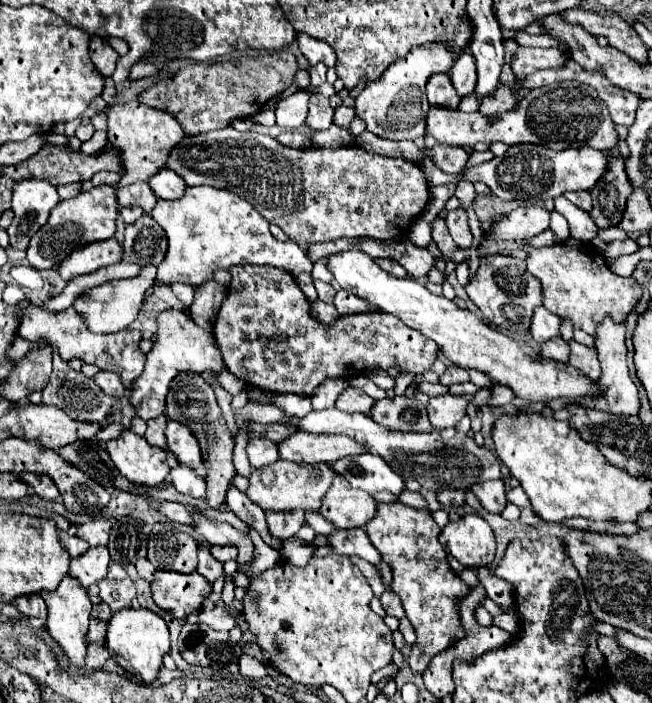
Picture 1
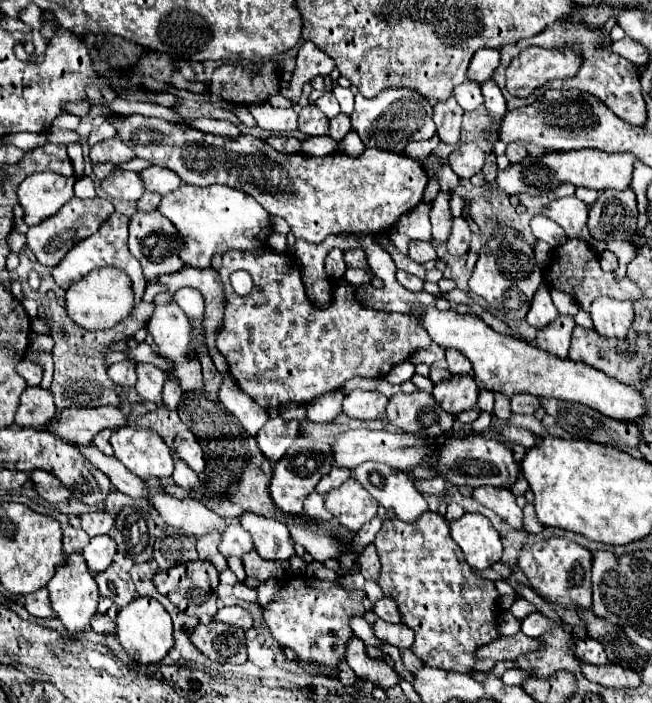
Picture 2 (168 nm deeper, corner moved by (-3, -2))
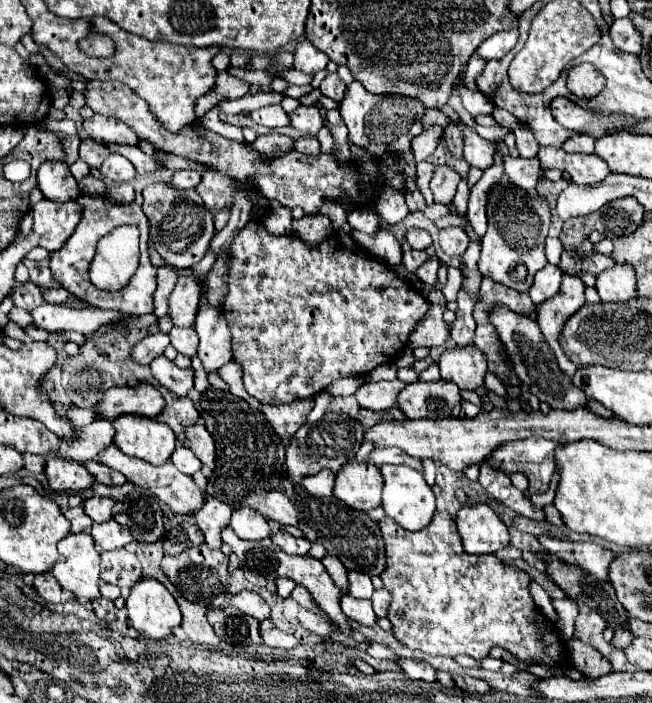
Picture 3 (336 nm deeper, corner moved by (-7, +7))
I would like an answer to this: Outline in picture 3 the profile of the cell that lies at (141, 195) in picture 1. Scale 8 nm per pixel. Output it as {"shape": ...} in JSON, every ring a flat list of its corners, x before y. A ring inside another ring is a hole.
{"shape":[[111,154,103,166,99,168,99,172,113,182,131,182,137,176,135,166,131,166,131,162,127,162,127,158,123,158,121,154]]}

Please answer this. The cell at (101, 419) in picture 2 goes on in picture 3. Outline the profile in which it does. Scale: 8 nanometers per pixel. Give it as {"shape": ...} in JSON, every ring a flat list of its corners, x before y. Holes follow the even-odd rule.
{"shape":[[141,382,139,386,121,386,107,390,103,402,95,406,95,412,103,420,115,420,123,414,139,414,155,418,165,406,163,396,151,384]]}

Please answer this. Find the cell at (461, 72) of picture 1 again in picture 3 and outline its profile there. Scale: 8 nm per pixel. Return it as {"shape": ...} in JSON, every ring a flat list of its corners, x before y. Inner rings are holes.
{"shape":[[513,28,509,32,493,34,491,38,481,42,481,46,477,50,477,56,483,58,483,60,499,60,517,44,517,36,519,36,517,28]]}

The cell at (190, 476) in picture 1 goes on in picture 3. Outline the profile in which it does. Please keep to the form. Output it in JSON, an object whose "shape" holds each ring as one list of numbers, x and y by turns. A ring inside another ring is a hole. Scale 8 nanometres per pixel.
{"shape":[[177,446,175,448,175,452,173,452,173,456,171,456,171,462,175,464,175,468,179,470,179,472,183,472,183,474,195,474,197,470,201,470,201,462,199,462,199,458,189,450,189,448,185,448,185,446]]}

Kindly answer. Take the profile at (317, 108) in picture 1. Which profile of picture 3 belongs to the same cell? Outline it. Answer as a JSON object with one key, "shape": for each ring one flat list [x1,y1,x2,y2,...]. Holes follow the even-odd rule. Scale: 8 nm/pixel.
{"shape":[[299,106,295,112,291,112,291,126,309,136,315,136,323,126,323,120,315,106]]}

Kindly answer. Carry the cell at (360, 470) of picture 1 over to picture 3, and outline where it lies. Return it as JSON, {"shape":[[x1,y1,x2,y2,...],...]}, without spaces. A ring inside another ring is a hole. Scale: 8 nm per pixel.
{"shape":[[383,464,379,466,385,488,383,488,383,508,389,518,399,522,407,530,421,530,431,522,431,516,435,512,435,496,431,486,425,482,423,474,417,470,411,470,409,466,393,466,393,464]]}

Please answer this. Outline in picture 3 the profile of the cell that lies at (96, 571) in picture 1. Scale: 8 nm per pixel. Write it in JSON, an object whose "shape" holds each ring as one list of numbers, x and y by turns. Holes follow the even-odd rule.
{"shape":[[109,520,103,524,93,524,91,536,101,550,117,550,117,548,123,548,125,544,133,542,133,536,127,530,127,526,121,526,115,520]]}

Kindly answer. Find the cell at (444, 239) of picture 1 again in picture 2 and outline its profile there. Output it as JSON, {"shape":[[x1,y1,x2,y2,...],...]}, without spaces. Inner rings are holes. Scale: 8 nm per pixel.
{"shape":[[439,191,431,201,431,225,433,225,433,239,445,243,451,231,451,211,449,211,449,191]]}

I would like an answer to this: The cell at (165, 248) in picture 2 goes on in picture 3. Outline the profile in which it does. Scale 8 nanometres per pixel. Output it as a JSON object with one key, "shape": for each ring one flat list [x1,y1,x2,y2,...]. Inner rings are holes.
{"shape":[[163,182,149,184,143,190,143,214,149,220,149,246,153,246,165,262,177,270,183,270,205,256,207,246,215,234,213,216,203,206,195,190,177,190]]}

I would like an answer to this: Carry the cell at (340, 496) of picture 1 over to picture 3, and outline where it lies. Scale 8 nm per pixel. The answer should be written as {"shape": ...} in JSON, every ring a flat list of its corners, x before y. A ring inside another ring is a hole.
{"shape":[[347,462,335,476,333,496,359,512,369,512,381,506,383,478,371,462]]}

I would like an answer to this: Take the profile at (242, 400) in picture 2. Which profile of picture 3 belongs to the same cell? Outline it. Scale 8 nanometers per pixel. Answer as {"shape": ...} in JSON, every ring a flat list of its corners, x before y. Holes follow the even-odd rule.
{"shape":[[231,360,231,362,223,364,223,366,219,368,219,376,221,376,223,382,229,386,229,392,231,392,235,398,243,398,243,400,247,400,249,406,255,406,255,408,261,406,255,398,251,398,251,396,245,392,243,382,241,382,241,370,239,370,239,364,237,364,237,362]]}

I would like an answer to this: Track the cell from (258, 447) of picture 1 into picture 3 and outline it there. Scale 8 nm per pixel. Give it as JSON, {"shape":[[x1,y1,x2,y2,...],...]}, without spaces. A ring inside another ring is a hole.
{"shape":[[299,400,291,404,281,404,281,406,261,406,261,412,265,414,267,422,279,434,281,440,289,440,305,422,307,414,313,410,311,400]]}

